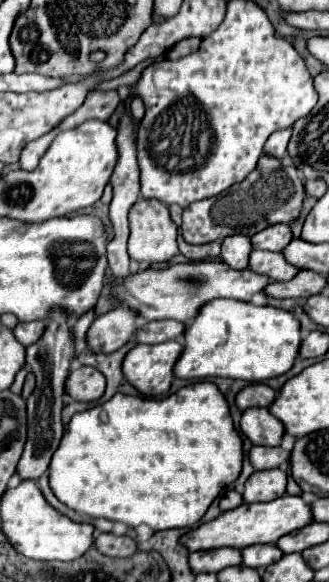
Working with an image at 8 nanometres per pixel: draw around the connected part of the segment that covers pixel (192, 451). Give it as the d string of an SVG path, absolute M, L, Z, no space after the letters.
M195 382L189 384L185 388L181 388L175 394L169 394L167 398L143 398L143 396L125 396L125 394L117 394L111 400L107 400L105 404L99 404L91 410L79 412L71 418L71 422L65 428L65 434L61 438L61 446L57 448L57 452L51 458L49 464L49 486L53 490L53 494L71 510L91 516L91 518L107 518L107 520L119 520L131 528L139 526L139 524L147 524L153 530L169 530L169 528L191 528L193 524L197 524L201 520L201 516L205 514L205 510L209 508L209 504L219 496L219 492L229 486L231 482L237 480L239 472L241 472L241 462L243 462L243 450L241 450L241 438L233 428L233 420L229 416L229 406L223 398L223 394L217 390L217 386L213 382Z

